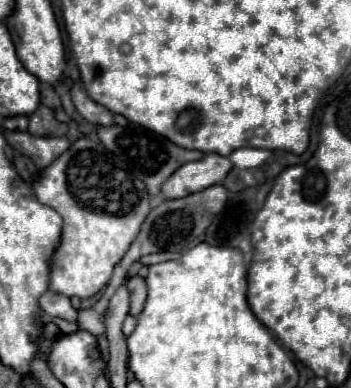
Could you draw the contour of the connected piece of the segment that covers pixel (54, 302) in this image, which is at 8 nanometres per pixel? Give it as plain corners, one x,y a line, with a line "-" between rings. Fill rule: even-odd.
49,290
49,292
45,292
41,296
39,304
41,304
41,310
47,314
47,318
59,316
59,318
63,318
67,322
77,324
77,310
71,306
71,302
69,302
67,296
61,296
61,294

